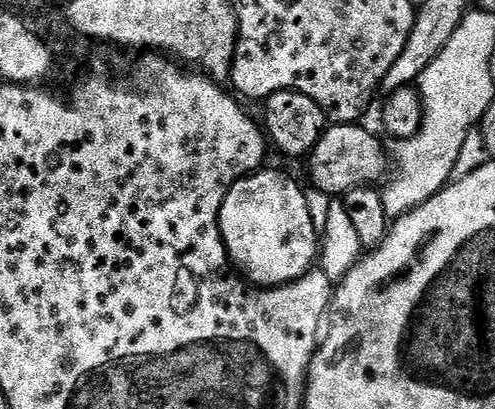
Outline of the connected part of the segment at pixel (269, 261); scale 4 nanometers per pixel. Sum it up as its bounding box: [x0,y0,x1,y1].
[220,170,321,288]

